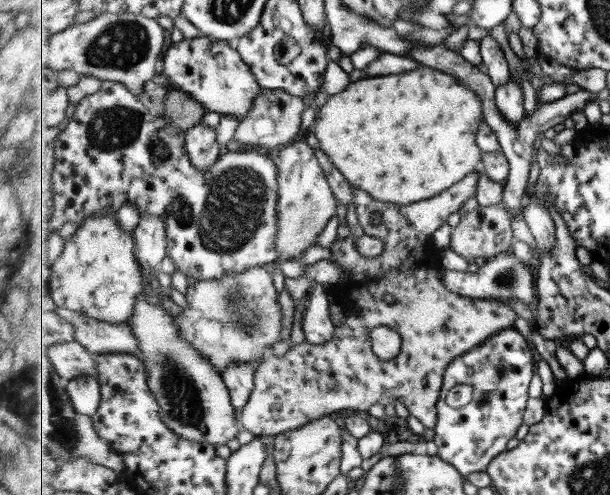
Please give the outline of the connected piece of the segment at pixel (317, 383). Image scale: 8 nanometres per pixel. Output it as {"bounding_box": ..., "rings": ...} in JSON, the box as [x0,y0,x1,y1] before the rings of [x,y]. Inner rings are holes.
{"bounding_box":[240,172,517,439],"rings":[[[471,172],[462,182],[450,187],[443,194],[435,198],[423,200],[417,205],[399,206],[398,204],[379,201],[371,196],[369,191],[354,187],[354,206],[364,234],[382,240],[386,249],[377,258],[365,259],[359,255],[361,239],[355,238],[355,231],[351,231],[351,223],[343,222],[339,227],[339,238],[330,249],[333,263],[337,263],[340,272],[338,285],[328,290],[343,307],[344,322],[335,326],[333,340],[315,345],[305,341],[301,345],[291,345],[291,348],[281,357],[267,355],[263,362],[256,364],[256,376],[253,393],[249,403],[240,413],[242,429],[251,432],[254,436],[270,439],[274,435],[281,435],[285,431],[298,430],[306,423],[325,418],[331,413],[339,411],[355,411],[363,414],[376,403],[387,405],[403,402],[410,411],[410,415],[421,421],[424,427],[433,428],[437,425],[438,401],[441,395],[446,369],[450,363],[474,349],[482,346],[503,331],[515,329],[517,313],[507,304],[499,301],[477,299],[459,295],[451,291],[442,280],[445,277],[443,269],[443,250],[435,243],[435,231],[449,223],[449,218],[463,207],[465,201],[474,197],[477,199],[479,174]],[[381,214],[381,226],[373,225],[373,216]],[[419,217],[418,225],[409,225]],[[387,295],[394,295],[395,301],[387,301]],[[388,326],[401,335],[403,346],[401,353],[393,359],[381,359],[373,351],[373,338],[371,331],[375,327]]]}

